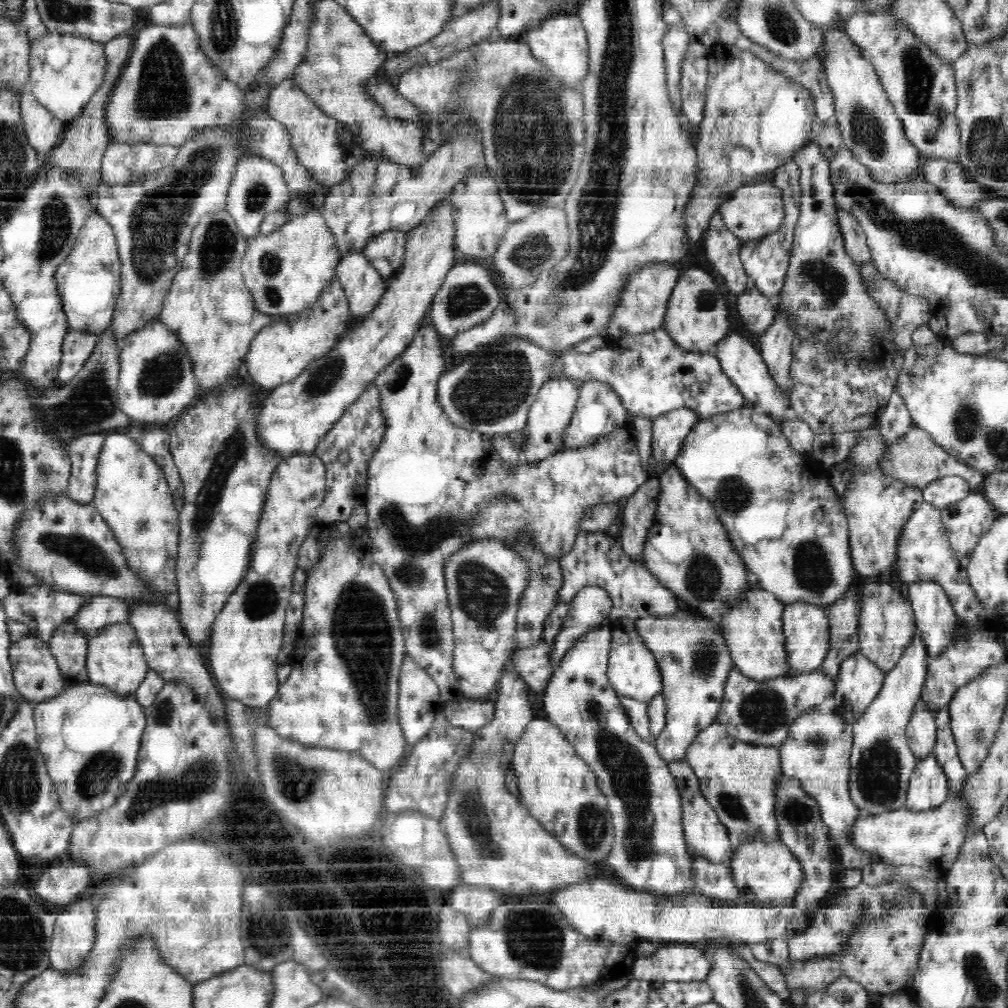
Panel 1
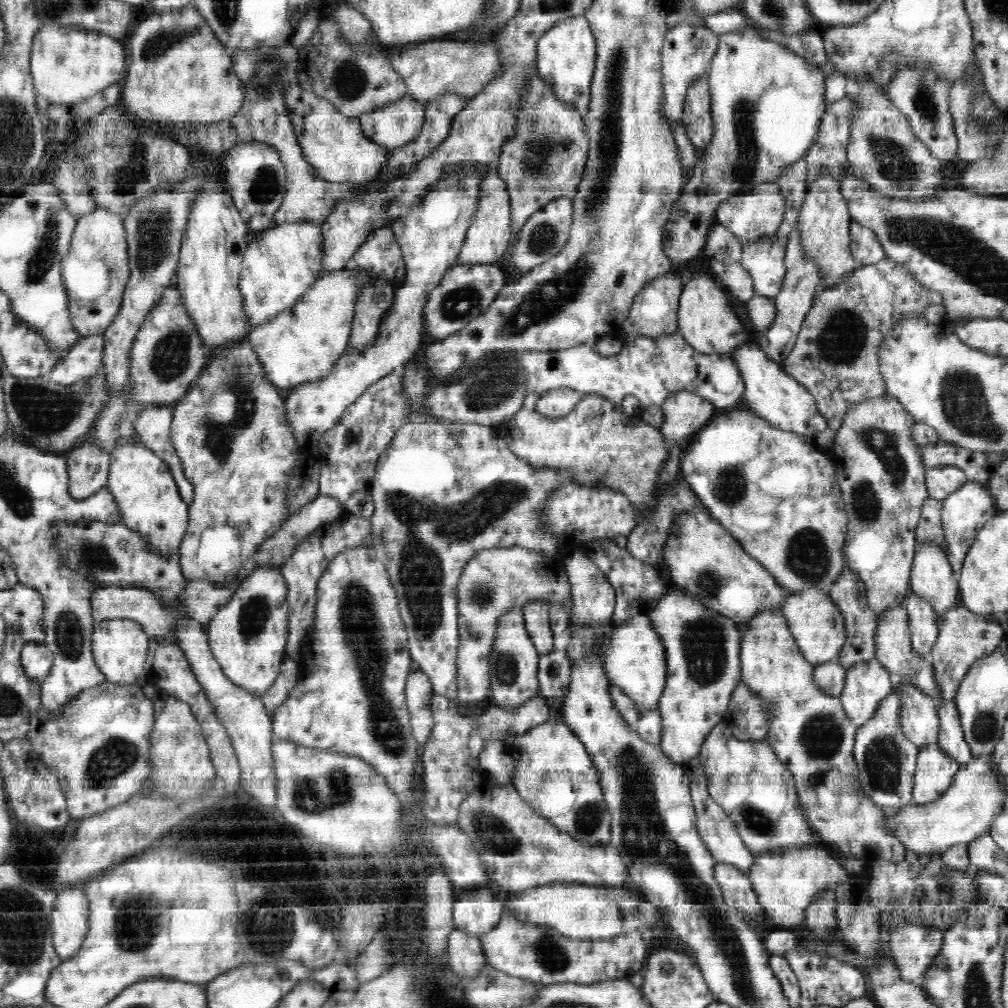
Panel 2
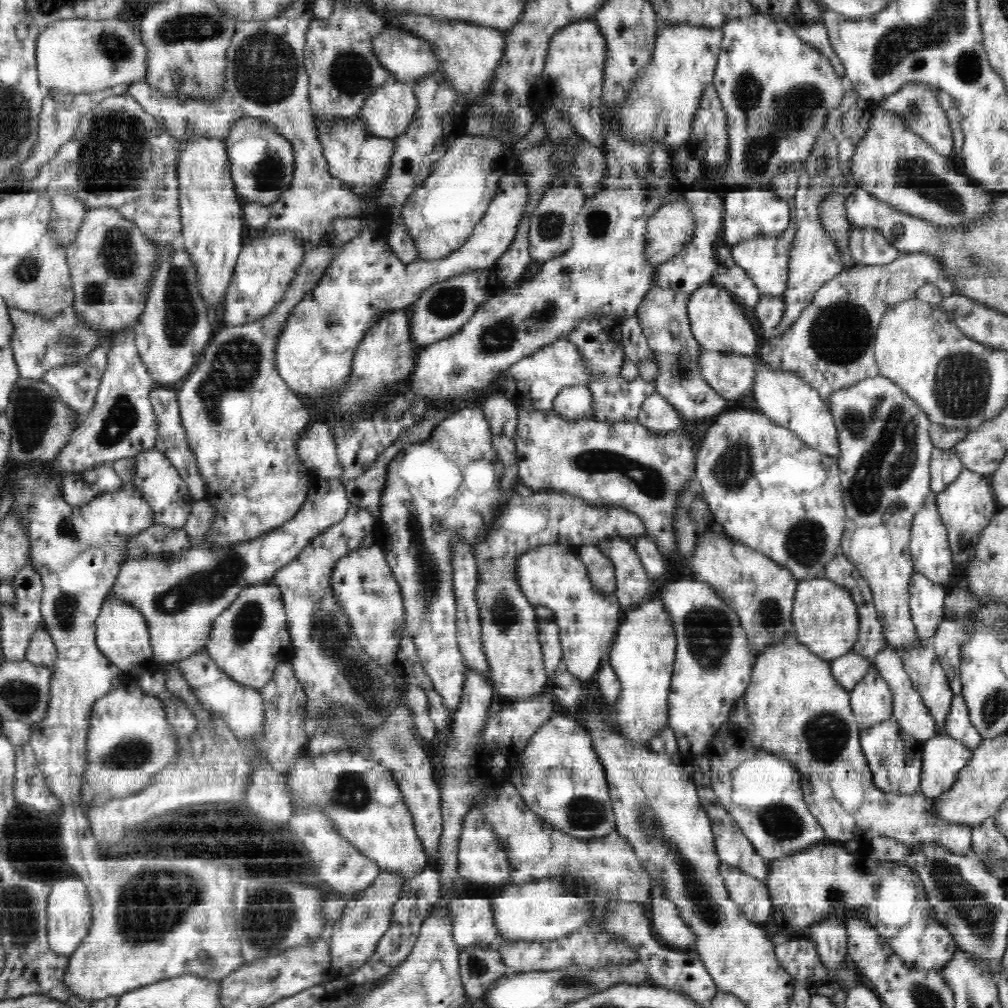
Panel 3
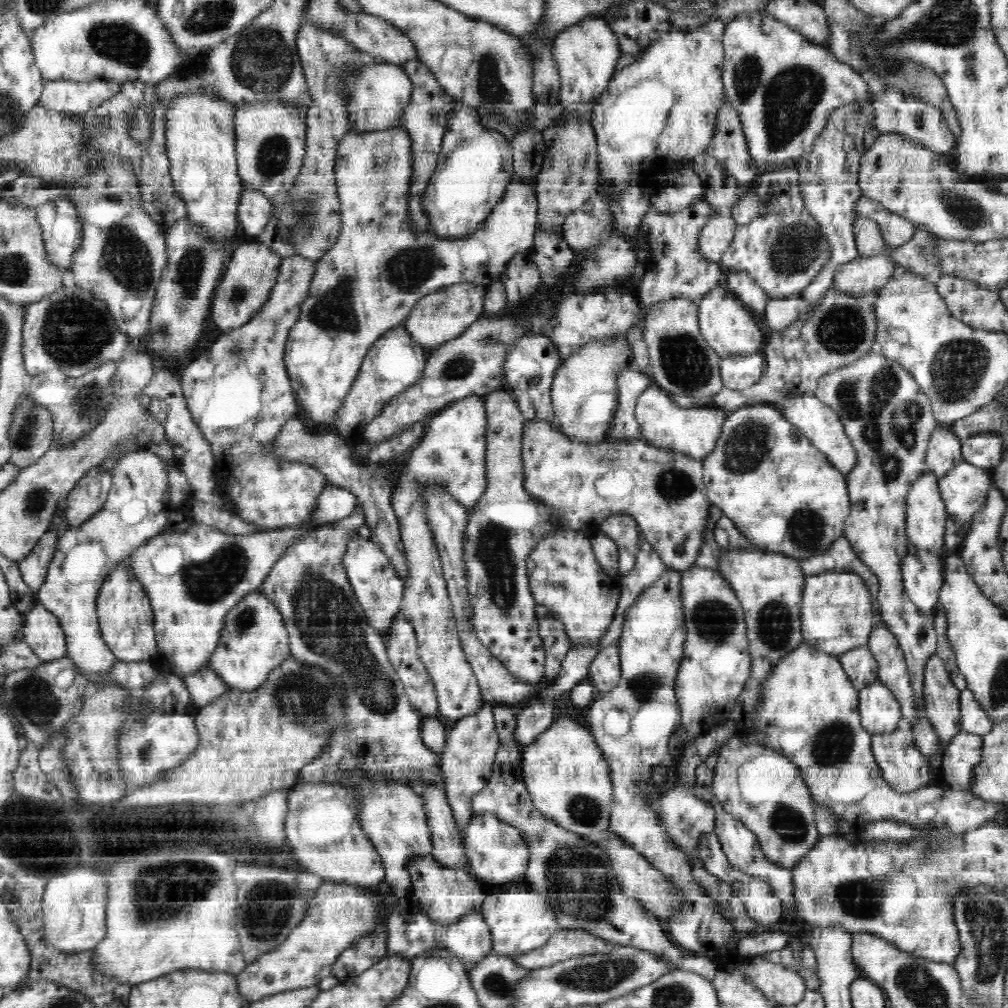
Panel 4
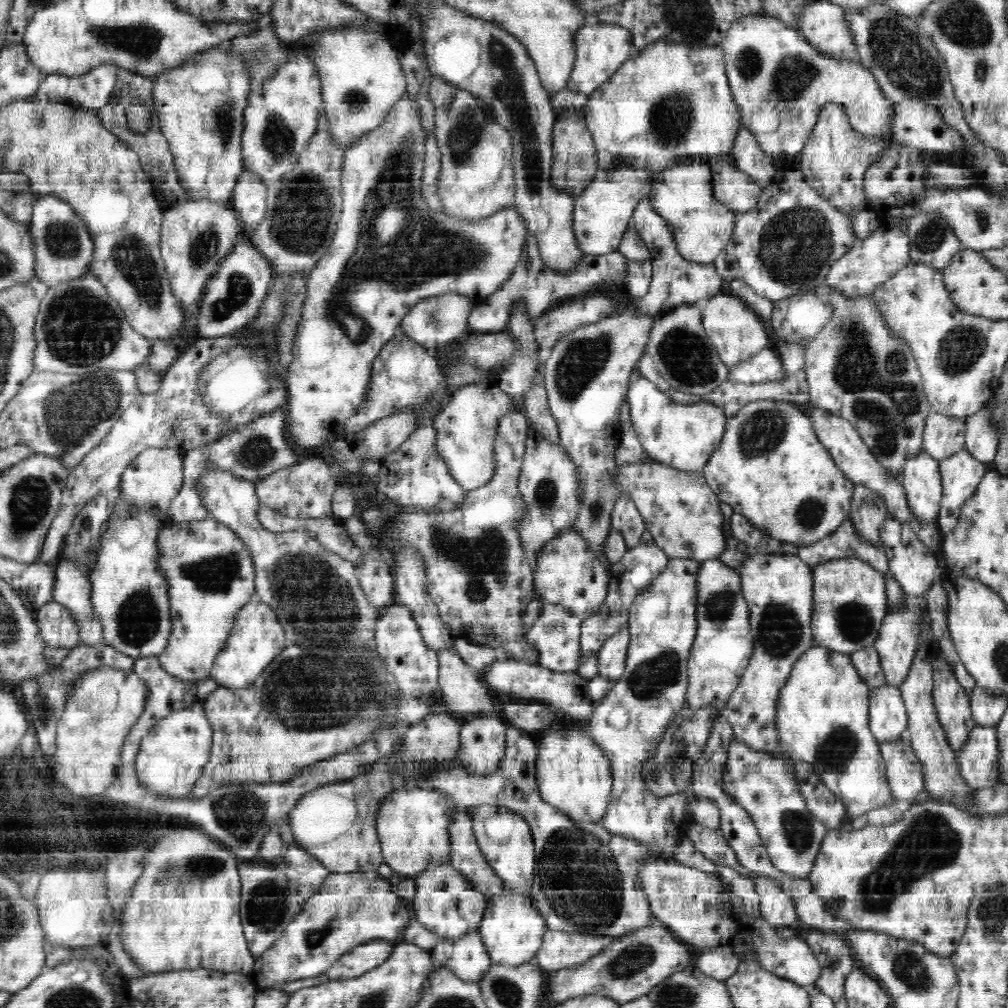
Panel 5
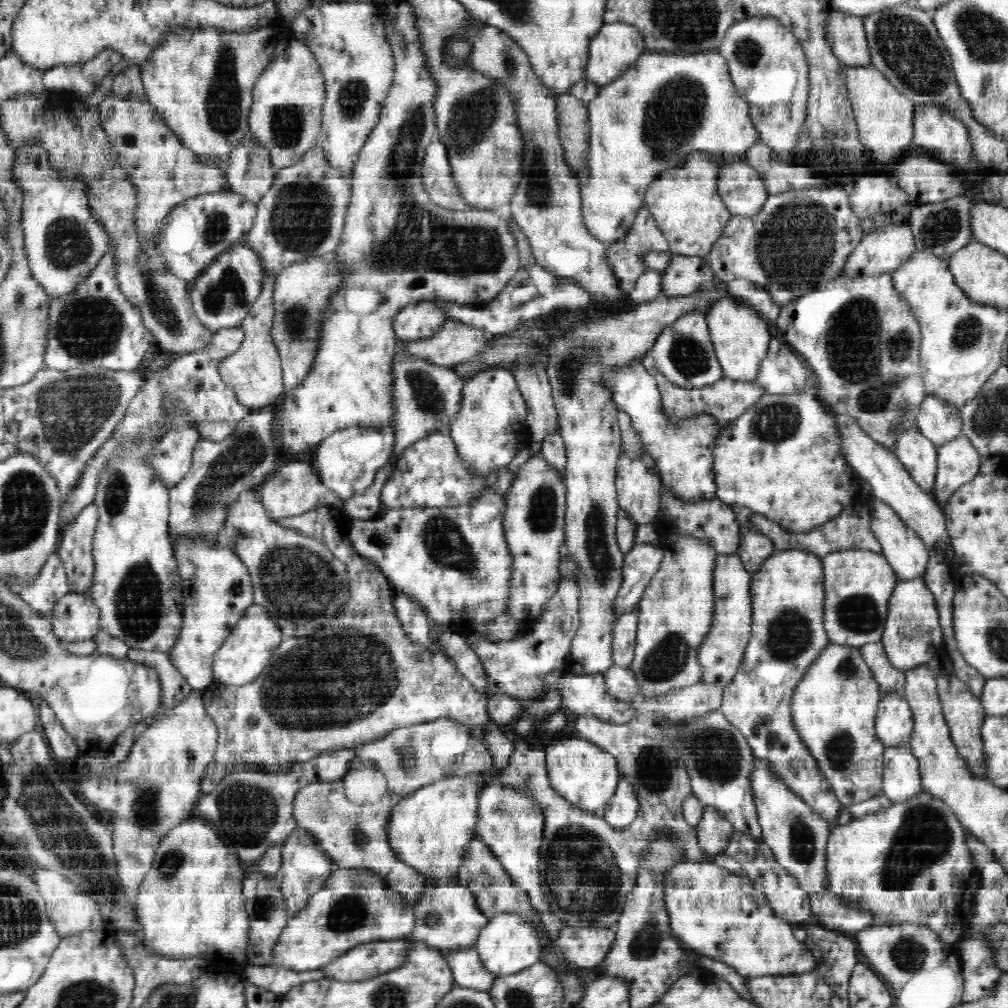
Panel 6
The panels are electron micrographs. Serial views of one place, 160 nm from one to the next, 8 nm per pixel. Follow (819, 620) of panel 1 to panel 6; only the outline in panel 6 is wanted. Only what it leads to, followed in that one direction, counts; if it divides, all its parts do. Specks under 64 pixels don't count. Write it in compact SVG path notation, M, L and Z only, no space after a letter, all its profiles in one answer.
M840 549L822 558L824 571L823 627L832 644L862 647L880 641L889 600L898 581L883 553L872 549Z

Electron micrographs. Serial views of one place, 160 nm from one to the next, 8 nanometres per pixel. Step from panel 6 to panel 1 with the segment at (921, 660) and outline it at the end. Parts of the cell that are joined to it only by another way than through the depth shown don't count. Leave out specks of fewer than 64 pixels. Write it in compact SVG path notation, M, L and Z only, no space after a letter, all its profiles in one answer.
M922 698L913 706L912 716L906 730L908 745L919 760L928 757L934 751L937 731L935 712Z

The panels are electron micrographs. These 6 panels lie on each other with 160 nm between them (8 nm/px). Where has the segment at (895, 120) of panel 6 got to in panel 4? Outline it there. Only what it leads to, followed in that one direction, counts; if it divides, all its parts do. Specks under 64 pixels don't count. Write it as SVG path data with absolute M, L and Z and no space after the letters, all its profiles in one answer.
M758 10L752 14L737 16L734 20L727 22L725 31L723 32L722 42L724 48L723 89L726 93L726 100L732 105L732 108L738 111L748 152L751 160L755 162L755 168L757 168L759 175L785 168L784 164L786 162L792 161L793 158L799 159L804 153L807 153L812 148L817 136L822 132L828 116L840 105L852 103L861 109L861 107L872 104L872 98L874 98L873 93L876 89L872 84L868 83L868 80L865 79L862 73L852 68L850 64L844 64L843 61L838 59L836 54L826 49L824 45L813 43L807 38L804 38L796 29L793 29L784 22L776 20L766 12Z

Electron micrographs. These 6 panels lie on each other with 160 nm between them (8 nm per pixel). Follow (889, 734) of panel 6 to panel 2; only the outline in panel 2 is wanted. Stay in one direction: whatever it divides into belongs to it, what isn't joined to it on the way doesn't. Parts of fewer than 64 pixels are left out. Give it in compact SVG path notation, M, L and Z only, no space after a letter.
M875 658L859 662L847 670L839 699L848 718L859 728L868 722L891 694L893 674Z

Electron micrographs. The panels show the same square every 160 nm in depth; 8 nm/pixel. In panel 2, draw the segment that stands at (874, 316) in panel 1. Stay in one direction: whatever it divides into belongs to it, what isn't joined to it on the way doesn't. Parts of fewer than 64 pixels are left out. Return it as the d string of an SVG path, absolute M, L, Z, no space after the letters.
M826 174L820 176L816 182L806 187L805 199L798 213L800 220L804 220L804 240L808 240L812 256L820 256L820 264L828 268L828 280L824 280L820 291L844 281L845 277L859 266L852 257L849 246L852 218L840 189L841 183L836 182L836 179L829 178Z

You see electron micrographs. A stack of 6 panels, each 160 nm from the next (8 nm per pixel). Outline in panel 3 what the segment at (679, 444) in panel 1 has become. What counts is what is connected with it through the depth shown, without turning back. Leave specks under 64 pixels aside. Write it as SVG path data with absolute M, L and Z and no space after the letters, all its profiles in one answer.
M653 287L643 298L643 302L640 303L635 316L638 318L640 327L642 327L643 335L648 339L649 347L656 355L656 393L670 401L688 423L702 423L717 417L730 402L720 397L720 394L712 389L711 384L707 382L706 377L700 371L698 362L700 354L702 354L702 348L691 331L691 318L688 317L687 308L687 304L690 302L689 298L690 295L682 292Z

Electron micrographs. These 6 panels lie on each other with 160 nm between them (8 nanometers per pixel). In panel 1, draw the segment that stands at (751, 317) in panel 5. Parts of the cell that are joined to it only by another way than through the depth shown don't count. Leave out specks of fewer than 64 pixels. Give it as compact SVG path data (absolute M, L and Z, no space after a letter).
M690 268L682 274L679 283L672 292L667 304L667 318L663 330L670 333L671 339L680 348L690 352L706 353L712 350L728 336L730 320L726 300L716 286L714 278L702 268Z

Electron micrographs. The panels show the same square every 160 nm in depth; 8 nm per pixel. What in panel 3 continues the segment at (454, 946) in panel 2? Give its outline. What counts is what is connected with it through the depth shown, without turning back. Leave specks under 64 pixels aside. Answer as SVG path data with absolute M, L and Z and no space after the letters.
M494 945L459 947L460 976L469 998L488 996L490 988L506 976L507 965Z

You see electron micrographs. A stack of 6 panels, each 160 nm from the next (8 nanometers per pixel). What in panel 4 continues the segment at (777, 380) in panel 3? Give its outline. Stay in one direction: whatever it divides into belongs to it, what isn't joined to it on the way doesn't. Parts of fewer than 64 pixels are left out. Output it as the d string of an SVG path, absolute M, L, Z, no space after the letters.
M791 395L788 399L780 399L771 404L775 404L786 419L799 428L840 472L850 474L858 466L858 452L846 433L843 421L827 404L816 399L815 395Z

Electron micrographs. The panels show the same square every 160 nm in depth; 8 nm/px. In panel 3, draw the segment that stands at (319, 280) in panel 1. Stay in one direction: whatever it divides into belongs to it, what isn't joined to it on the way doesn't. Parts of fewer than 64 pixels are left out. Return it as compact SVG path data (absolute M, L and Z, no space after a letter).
M293 232L266 233L262 238L244 245L226 294L224 320L228 322L228 326L241 326L269 316L273 312L273 306L284 298L306 252Z

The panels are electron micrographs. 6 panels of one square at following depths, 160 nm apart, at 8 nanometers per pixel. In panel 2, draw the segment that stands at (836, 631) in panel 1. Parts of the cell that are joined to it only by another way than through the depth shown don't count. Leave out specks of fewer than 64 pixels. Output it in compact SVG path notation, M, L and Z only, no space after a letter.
M848 567L840 572L840 578L833 582L829 594L834 603L842 609L846 621L847 640L844 648L839 652L836 660L849 669L859 662L875 658L875 632L877 629L877 616L867 603L866 587L862 579Z

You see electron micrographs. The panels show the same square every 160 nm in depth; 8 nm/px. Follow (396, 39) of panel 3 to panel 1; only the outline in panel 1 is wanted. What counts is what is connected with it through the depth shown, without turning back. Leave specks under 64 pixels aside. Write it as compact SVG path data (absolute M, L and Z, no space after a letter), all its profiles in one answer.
M500 38L496 42L484 39L440 61L412 65L401 74L397 83L398 91L420 109L423 118L437 118L440 113L461 109L478 119L484 144L483 161L491 176L496 178L510 223L524 220L548 206L563 206L585 153L583 96L579 88L563 86L560 79L532 55L528 43L515 38Z

